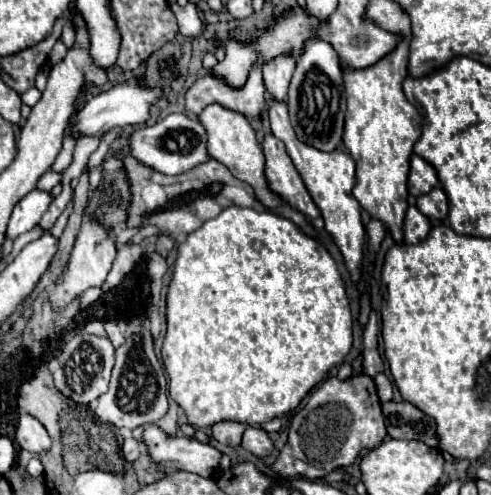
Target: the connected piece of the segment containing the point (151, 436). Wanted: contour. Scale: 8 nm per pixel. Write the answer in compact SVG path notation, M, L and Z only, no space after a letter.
M155 425L145 427L143 439L157 465L197 473L201 477L215 477L217 465L223 457L223 453L209 443L187 437L167 437Z

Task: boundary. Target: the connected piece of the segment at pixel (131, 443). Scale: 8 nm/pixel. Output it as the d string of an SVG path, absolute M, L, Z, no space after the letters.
M129 437L129 439L125 439L121 451L123 451L123 457L127 461L135 461L139 457L139 453L141 453L141 443L135 437Z

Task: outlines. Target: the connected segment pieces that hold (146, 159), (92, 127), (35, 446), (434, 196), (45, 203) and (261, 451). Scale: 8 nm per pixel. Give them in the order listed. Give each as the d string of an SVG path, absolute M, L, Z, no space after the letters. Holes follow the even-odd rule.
M167 115L155 125L135 129L129 135L129 151L141 165L147 165L163 175L179 175L209 161L207 133L203 133L203 125L189 115ZM189 133L195 133L195 137L189 137Z
M131 79L123 85L117 85L101 95L95 95L95 99L87 99L83 109L77 113L75 127L71 127L71 137L77 141L81 135L95 135L101 137L114 127L123 125L143 125L149 119L149 107L159 99L159 89L145 89L137 85L137 79Z
M25 413L17 427L17 443L29 453L43 453L51 447L51 437L35 417Z
M435 187L431 193L417 199L417 207L431 221L445 221L447 211L449 211L449 201L447 201L445 191L441 187Z
M35 189L27 197L23 197L13 209L11 221L7 225L7 237L15 239L17 235L27 233L35 225L39 225L41 217L47 213L53 199L55 197L51 193L43 193L43 189Z
M249 425L249 427L245 429L241 445L243 445L247 451L251 451L253 455L257 455L257 457L265 457L265 455L269 455L269 453L273 451L273 443L271 443L267 431L261 429L259 425L253 425L253 427Z

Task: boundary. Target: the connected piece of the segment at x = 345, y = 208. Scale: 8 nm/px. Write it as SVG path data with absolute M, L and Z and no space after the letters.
M269 101L269 121L271 121L271 131L277 139L281 139L287 147L289 157L293 159L299 175L305 181L305 187L309 189L315 205L321 209L321 215L325 219L325 229L327 233L335 239L337 247L341 249L347 269L351 271L351 279L359 279L359 265L363 259L363 243L365 243L365 227L361 223L361 207L351 195L351 189L355 185L355 161L349 153L335 149L331 153L323 153L319 149L311 149L311 145L303 145L295 137L295 131L291 129L289 115L287 115L287 105L279 101Z

